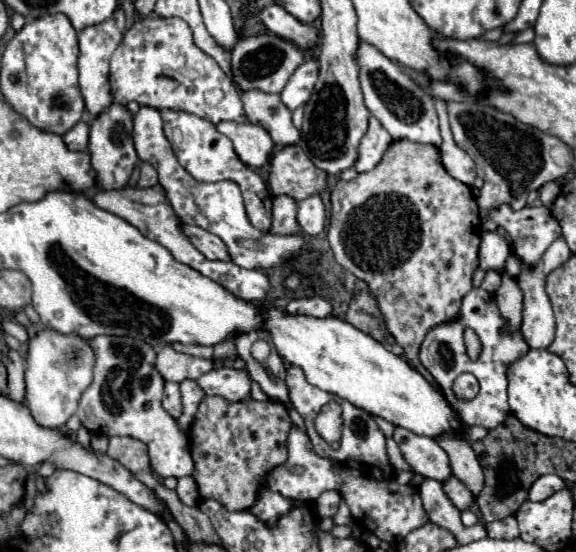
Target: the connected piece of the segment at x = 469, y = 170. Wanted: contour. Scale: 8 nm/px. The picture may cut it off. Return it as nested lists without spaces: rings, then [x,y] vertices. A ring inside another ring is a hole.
[[[436,100],[436,110],[440,116],[440,130],[442,130],[442,164],[446,168],[446,172],[464,182],[466,186],[474,186],[474,178],[476,178],[476,164],[470,158],[470,154],[462,148],[456,146],[456,142],[452,140],[452,132],[450,132],[450,124],[448,124],[448,112],[446,112],[446,102],[444,100]]]

